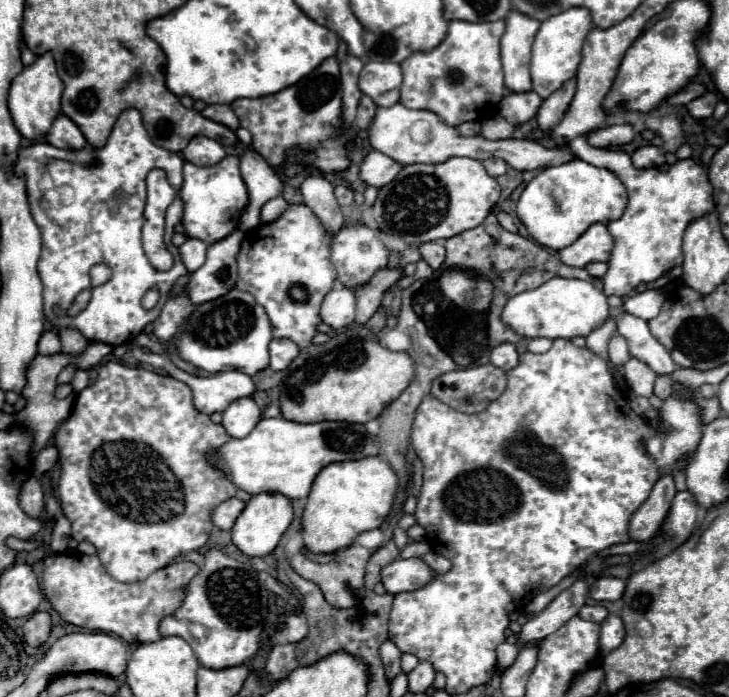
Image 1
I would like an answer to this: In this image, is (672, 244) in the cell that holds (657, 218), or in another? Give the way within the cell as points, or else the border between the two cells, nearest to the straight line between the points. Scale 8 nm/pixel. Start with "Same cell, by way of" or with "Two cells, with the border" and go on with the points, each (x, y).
Same cell, by way of (668, 240)

